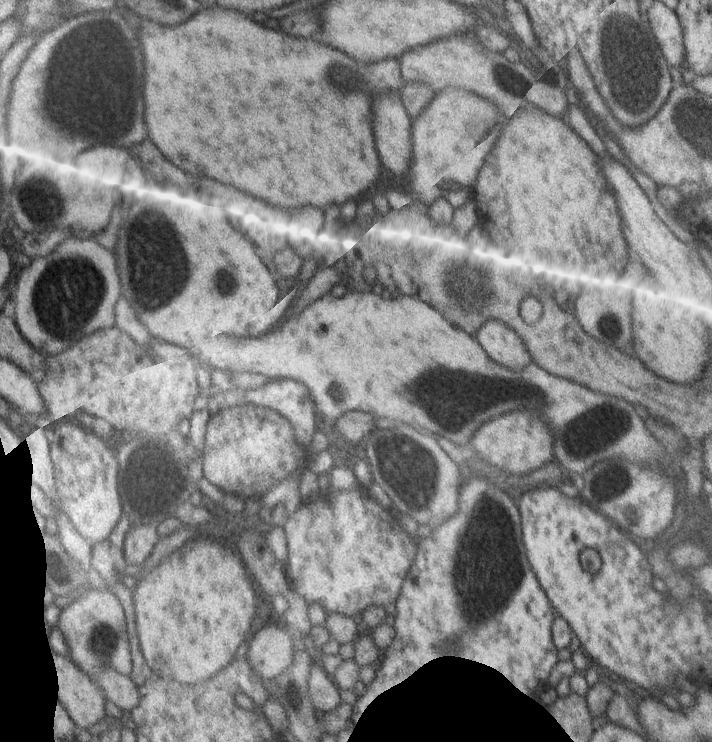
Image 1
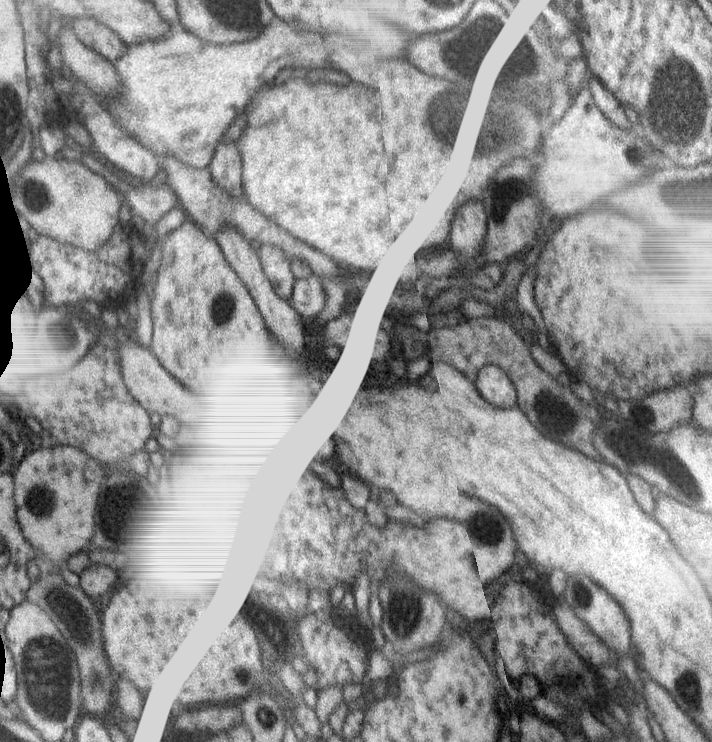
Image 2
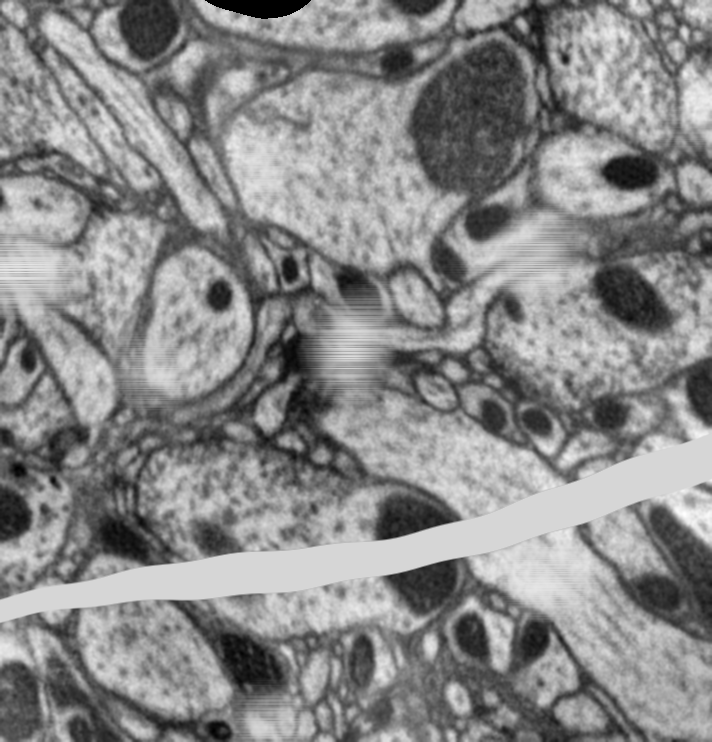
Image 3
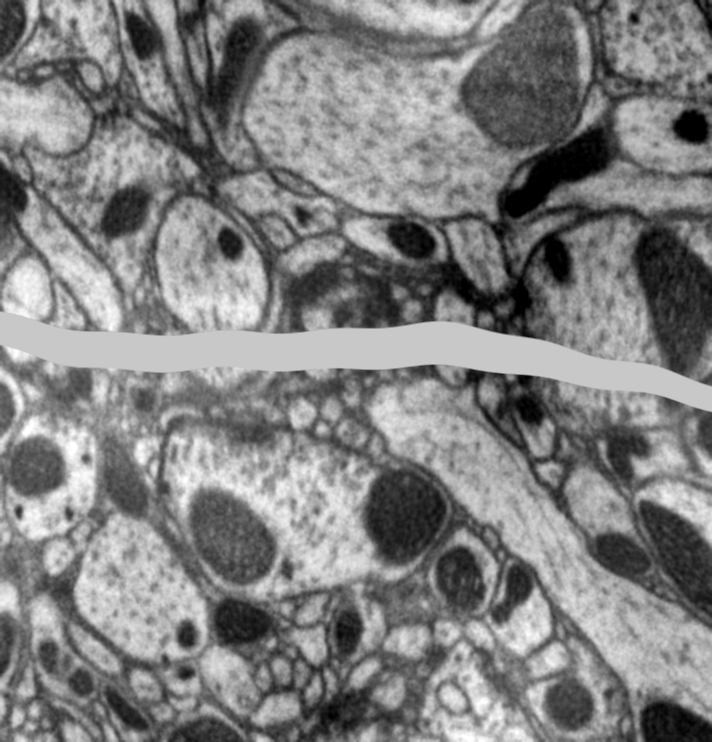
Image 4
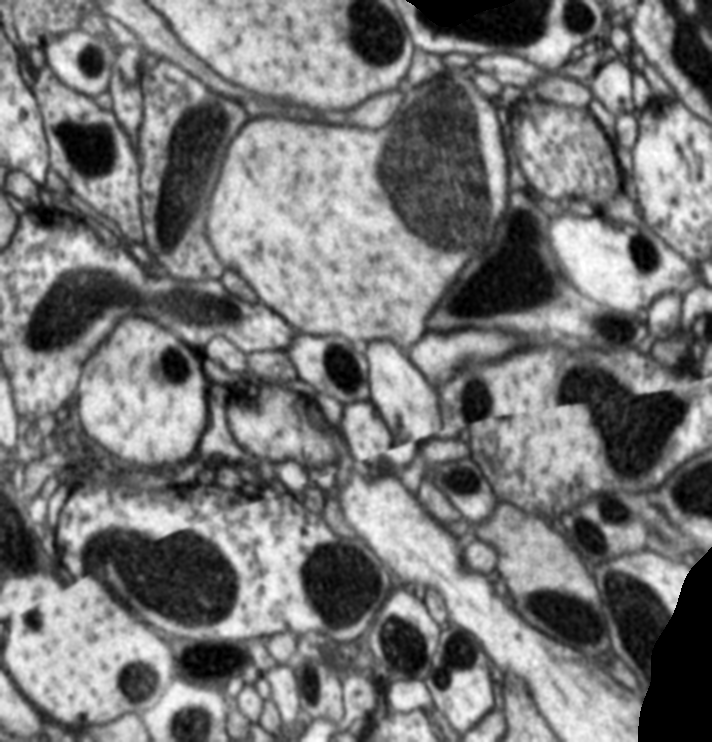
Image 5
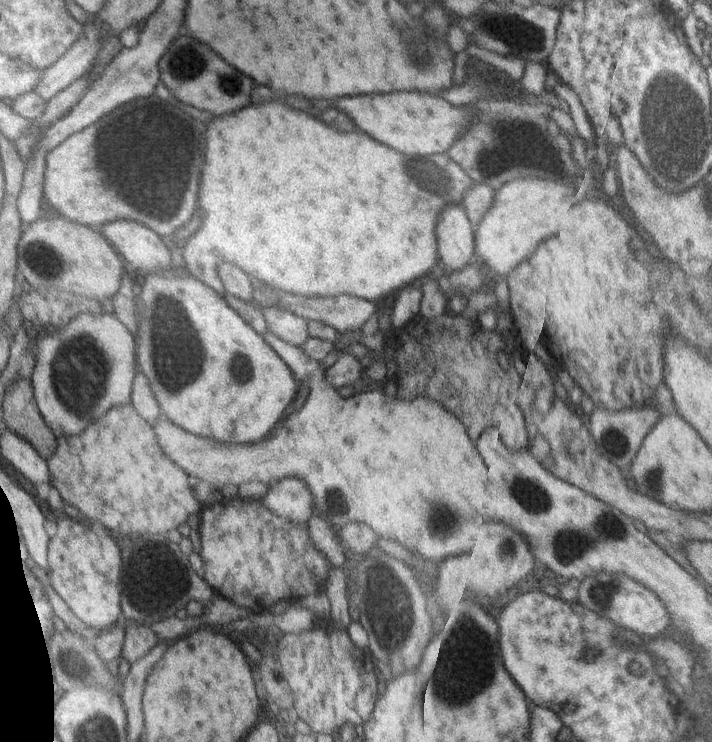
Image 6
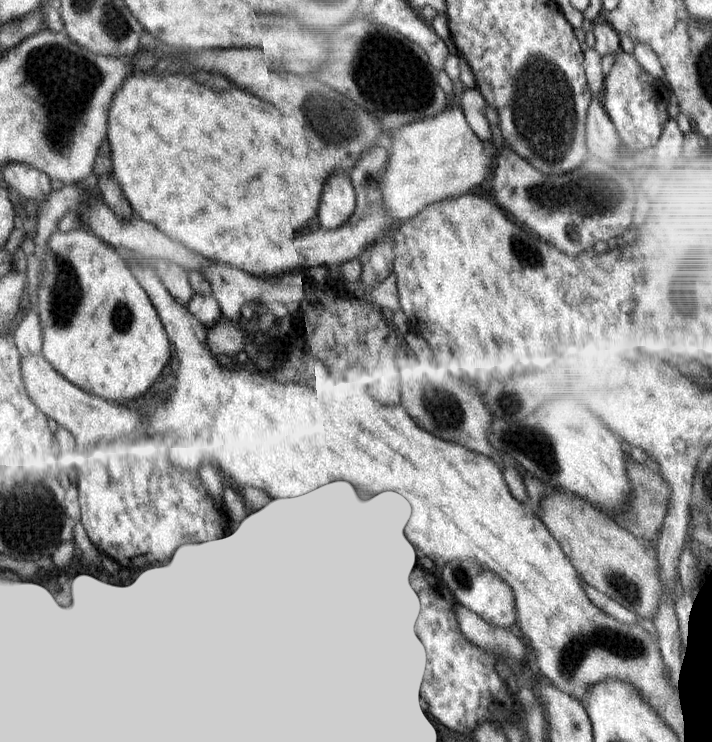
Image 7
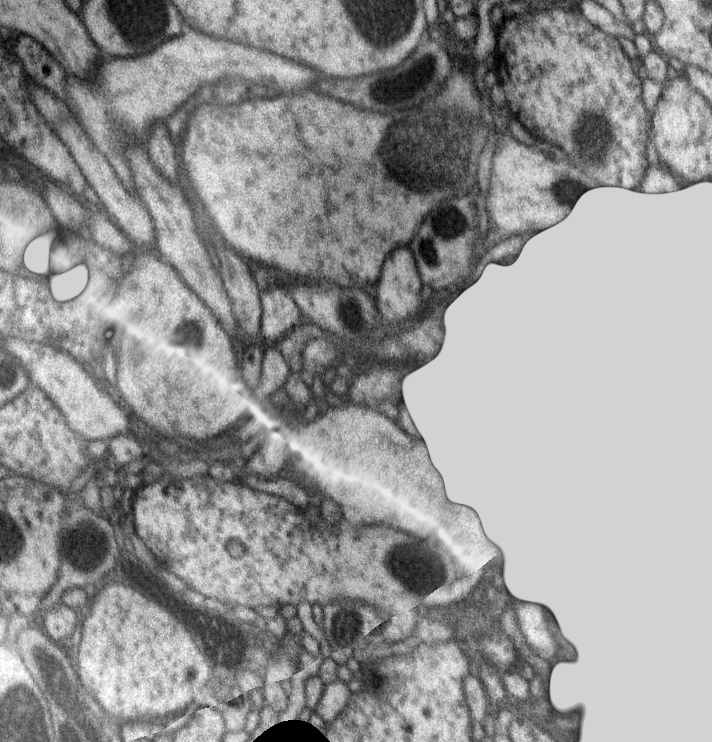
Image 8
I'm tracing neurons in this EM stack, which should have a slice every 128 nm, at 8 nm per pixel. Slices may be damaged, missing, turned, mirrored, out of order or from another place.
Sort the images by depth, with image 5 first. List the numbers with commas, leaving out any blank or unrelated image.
5, 4, 3, 8, 2, 7, 6, 1

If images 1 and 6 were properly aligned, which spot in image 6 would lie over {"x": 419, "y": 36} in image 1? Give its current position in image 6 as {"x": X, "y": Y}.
{"x": 475, "y": 133}

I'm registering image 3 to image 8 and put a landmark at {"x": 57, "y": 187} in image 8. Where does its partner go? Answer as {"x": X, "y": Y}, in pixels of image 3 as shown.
{"x": 88, "y": 178}

